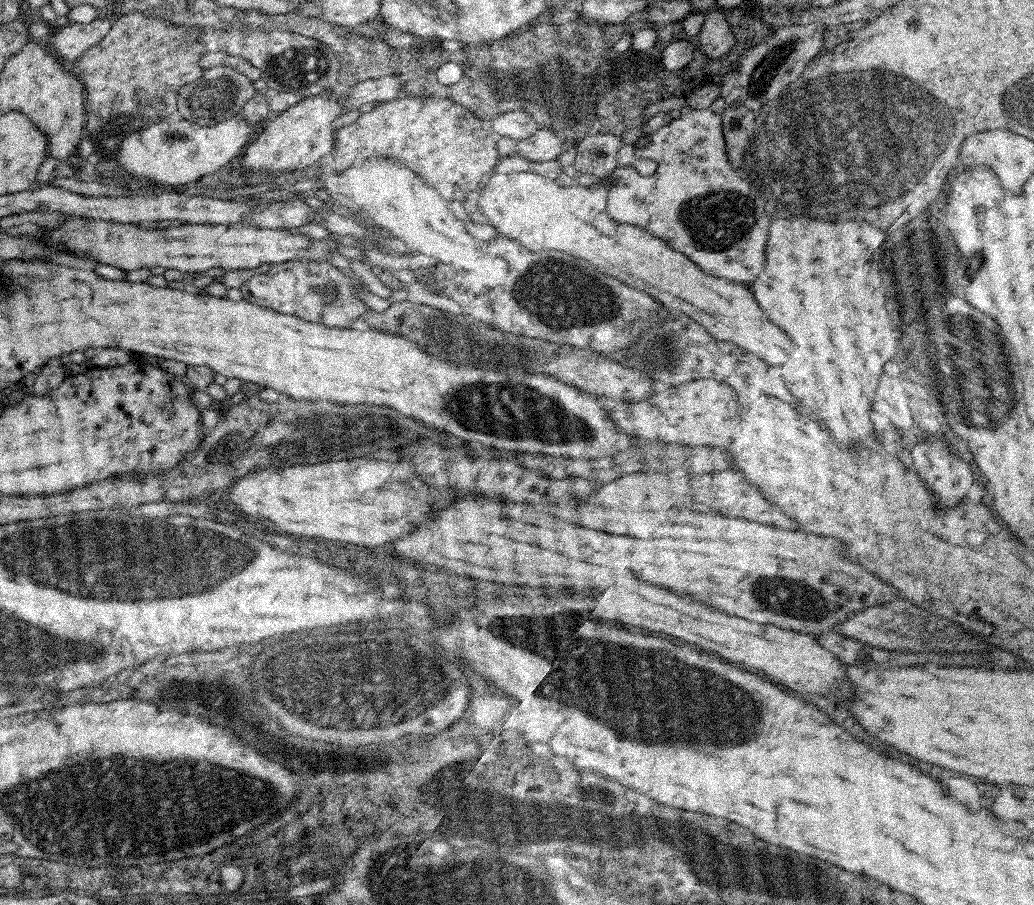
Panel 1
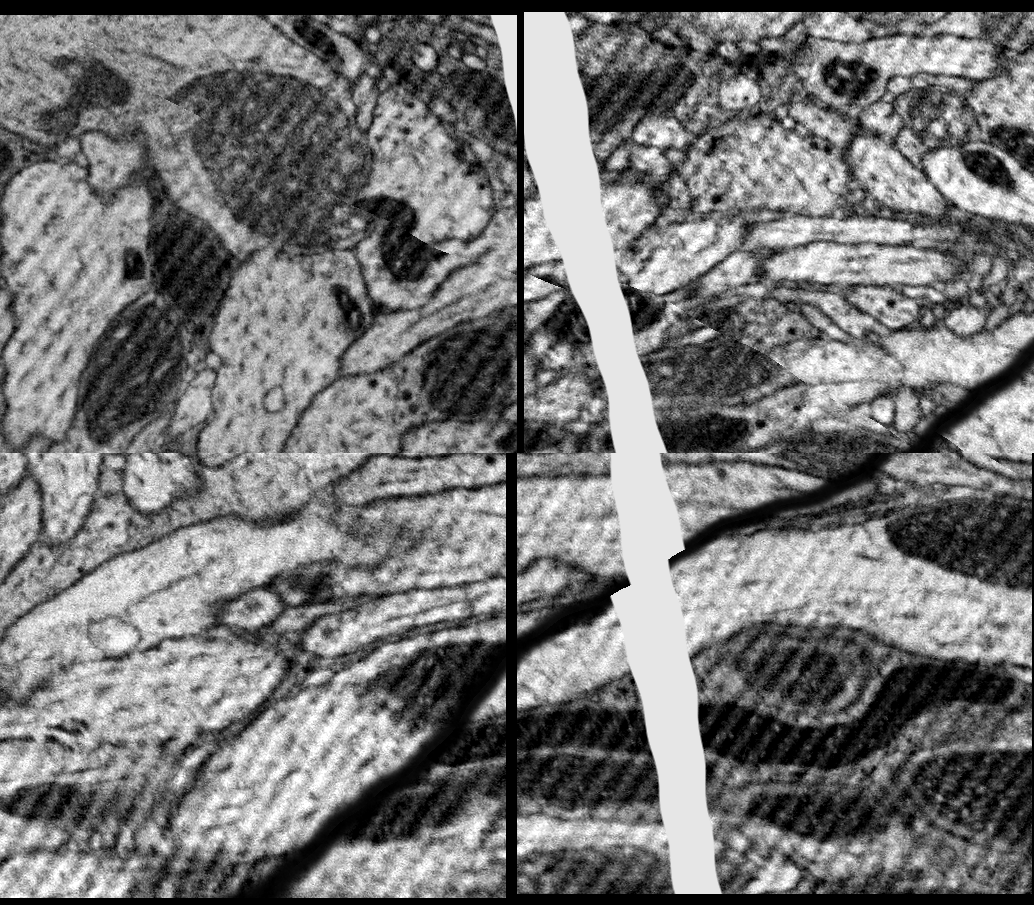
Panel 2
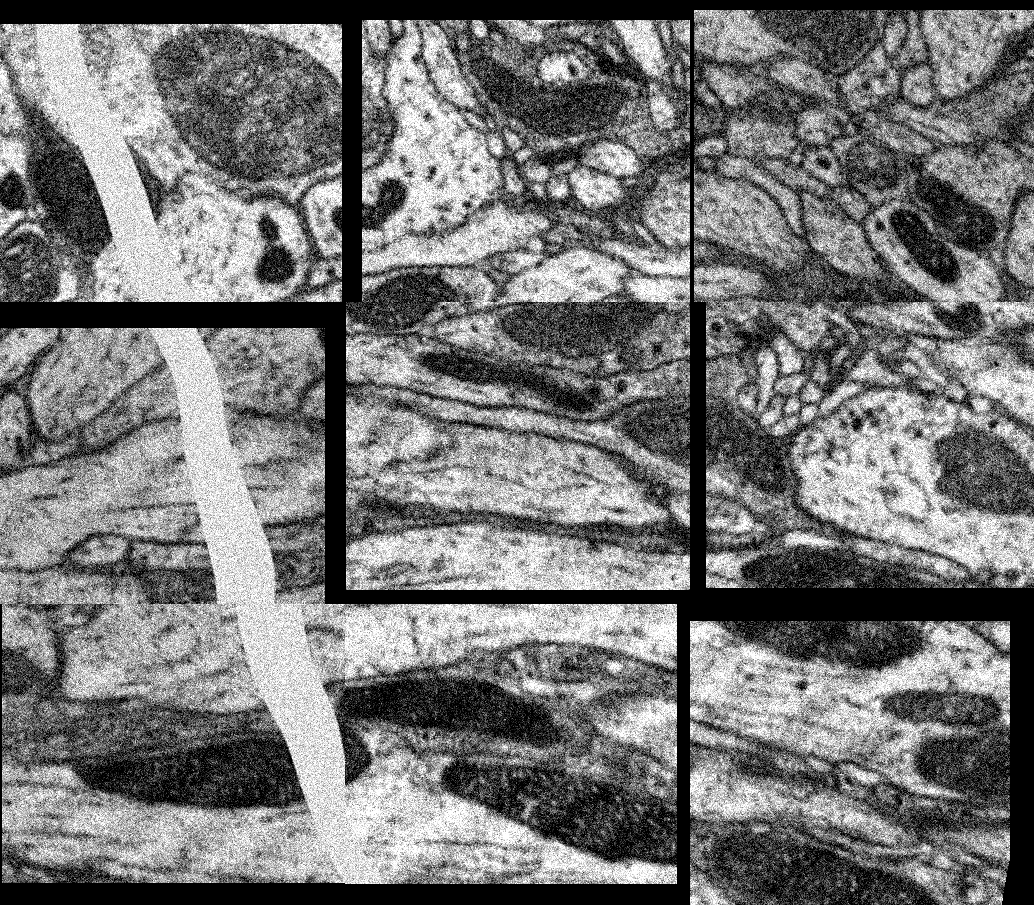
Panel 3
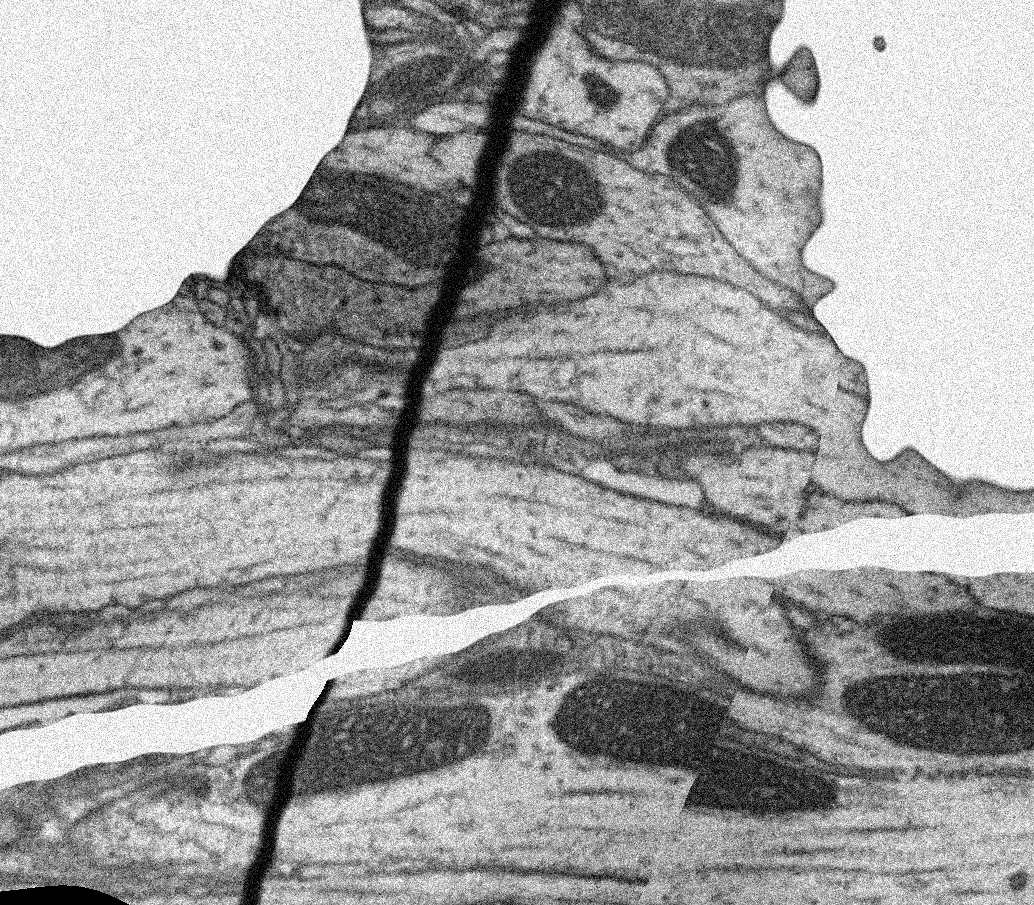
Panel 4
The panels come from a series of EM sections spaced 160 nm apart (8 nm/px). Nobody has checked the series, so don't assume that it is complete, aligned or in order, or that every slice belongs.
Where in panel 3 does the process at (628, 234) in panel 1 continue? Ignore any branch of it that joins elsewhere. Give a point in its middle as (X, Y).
(500, 226)

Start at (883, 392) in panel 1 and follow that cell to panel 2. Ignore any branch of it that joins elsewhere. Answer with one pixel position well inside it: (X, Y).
(196, 405)

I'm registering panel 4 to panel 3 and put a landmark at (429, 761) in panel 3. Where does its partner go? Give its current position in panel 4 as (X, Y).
(505, 718)

